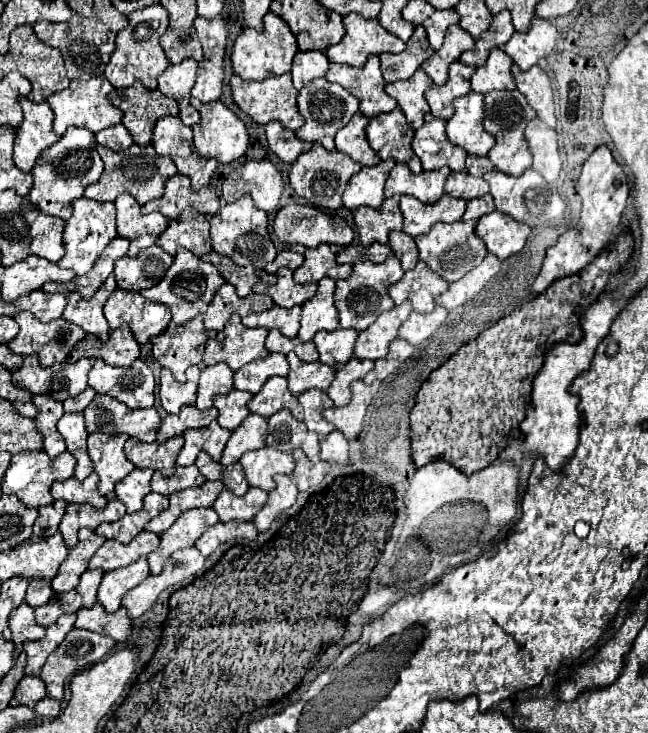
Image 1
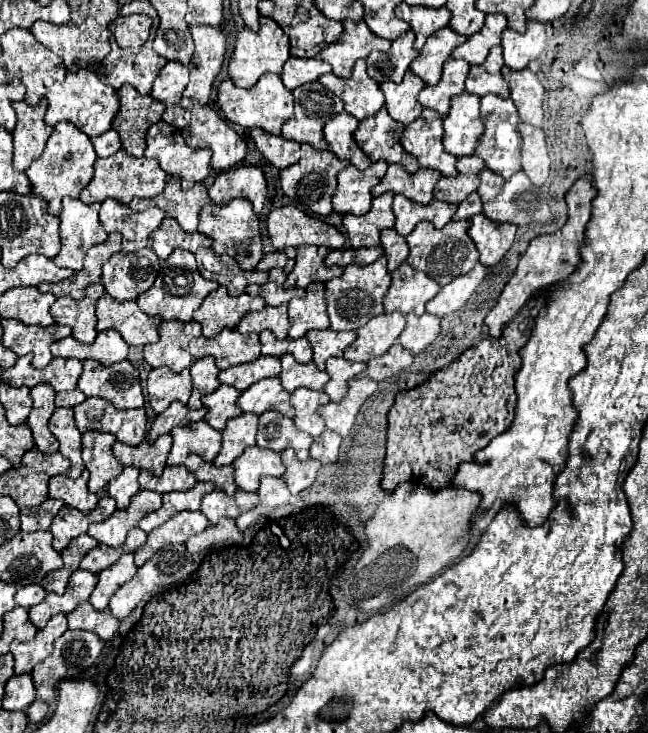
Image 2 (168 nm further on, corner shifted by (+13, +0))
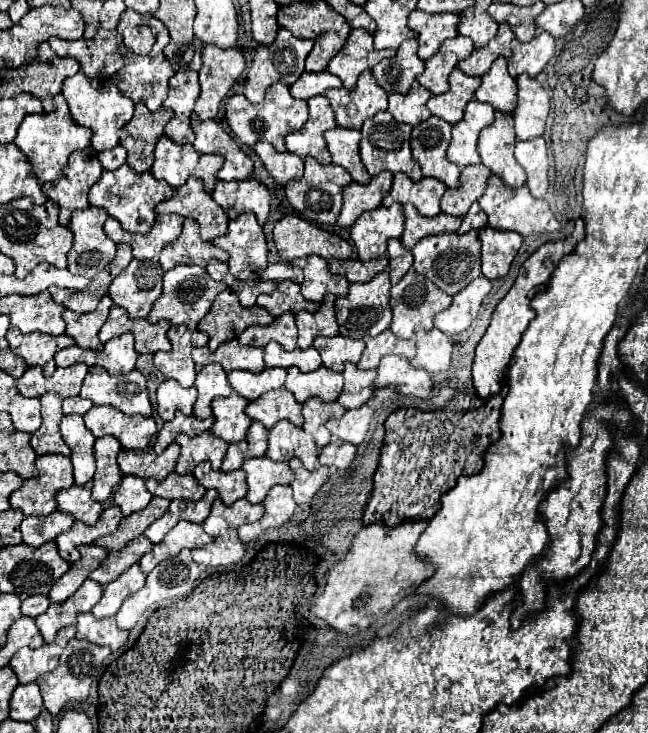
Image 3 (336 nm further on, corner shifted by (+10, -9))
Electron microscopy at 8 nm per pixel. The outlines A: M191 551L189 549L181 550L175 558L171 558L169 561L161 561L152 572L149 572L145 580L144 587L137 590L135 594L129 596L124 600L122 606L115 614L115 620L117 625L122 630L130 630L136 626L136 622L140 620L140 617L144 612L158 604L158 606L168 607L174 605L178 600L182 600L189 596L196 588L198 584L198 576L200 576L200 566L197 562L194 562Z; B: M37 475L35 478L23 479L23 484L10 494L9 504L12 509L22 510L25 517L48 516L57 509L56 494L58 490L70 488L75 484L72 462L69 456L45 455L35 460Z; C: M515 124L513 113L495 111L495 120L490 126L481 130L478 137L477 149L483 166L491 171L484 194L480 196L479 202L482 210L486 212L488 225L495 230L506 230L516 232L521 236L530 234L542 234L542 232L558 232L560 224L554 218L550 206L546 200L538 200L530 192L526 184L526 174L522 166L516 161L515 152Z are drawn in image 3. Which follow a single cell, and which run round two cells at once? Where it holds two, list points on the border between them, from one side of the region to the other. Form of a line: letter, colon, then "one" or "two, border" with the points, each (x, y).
A: one
B: one
C: two, border (491, 174), (493, 173), (511, 187), (523, 186)

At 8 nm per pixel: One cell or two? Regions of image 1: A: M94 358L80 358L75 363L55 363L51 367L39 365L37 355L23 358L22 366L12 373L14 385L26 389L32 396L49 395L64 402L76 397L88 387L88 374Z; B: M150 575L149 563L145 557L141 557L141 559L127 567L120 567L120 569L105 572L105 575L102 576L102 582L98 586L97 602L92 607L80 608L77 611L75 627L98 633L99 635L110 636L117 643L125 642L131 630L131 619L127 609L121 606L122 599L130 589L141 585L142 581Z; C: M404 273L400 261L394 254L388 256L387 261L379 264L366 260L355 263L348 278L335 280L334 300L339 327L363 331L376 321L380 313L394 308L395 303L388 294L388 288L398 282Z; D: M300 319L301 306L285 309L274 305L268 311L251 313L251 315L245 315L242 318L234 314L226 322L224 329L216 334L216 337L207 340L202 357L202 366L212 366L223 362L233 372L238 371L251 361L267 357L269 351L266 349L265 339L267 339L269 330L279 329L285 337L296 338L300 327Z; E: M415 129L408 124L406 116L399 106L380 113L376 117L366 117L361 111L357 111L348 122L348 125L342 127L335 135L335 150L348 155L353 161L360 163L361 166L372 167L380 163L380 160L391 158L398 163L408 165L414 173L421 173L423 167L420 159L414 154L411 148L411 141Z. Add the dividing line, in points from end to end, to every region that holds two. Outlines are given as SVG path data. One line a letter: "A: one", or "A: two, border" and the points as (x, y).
A: one
B: two, border (97, 602), (108, 612), (113, 612), (120, 605)
C: one
D: two, border (241, 318), (240, 320), (248, 327), (259, 326), (268, 330)
E: two, border (370, 118), (365, 127), (365, 136), (369, 146), (381, 159)

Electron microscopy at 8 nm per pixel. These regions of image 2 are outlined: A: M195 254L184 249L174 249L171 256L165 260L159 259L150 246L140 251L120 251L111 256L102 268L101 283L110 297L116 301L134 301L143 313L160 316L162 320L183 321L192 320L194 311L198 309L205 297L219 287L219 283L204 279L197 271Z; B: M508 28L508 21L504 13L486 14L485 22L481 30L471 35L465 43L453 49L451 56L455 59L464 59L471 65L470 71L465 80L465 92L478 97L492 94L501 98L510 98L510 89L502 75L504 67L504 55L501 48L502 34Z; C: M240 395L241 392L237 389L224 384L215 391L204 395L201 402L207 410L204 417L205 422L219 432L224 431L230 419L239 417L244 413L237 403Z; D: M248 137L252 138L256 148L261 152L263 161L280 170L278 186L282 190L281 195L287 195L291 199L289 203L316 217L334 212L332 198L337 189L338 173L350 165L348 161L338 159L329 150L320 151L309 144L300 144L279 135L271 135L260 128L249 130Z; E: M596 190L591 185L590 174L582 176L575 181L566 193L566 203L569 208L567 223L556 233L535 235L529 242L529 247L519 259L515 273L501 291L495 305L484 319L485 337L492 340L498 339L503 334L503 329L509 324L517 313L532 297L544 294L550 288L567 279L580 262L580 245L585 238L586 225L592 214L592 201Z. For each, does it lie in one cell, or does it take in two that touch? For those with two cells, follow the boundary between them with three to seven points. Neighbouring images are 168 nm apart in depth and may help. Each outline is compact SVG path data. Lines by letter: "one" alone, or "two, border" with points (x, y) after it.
A: two, border (162, 260), (160, 269), (150, 287), (135, 299)
B: two, border (500, 46), (495, 45), (482, 62), (471, 66)
C: one
D: two, border (300, 144), (299, 158), (293, 164), (280, 170)
E: one

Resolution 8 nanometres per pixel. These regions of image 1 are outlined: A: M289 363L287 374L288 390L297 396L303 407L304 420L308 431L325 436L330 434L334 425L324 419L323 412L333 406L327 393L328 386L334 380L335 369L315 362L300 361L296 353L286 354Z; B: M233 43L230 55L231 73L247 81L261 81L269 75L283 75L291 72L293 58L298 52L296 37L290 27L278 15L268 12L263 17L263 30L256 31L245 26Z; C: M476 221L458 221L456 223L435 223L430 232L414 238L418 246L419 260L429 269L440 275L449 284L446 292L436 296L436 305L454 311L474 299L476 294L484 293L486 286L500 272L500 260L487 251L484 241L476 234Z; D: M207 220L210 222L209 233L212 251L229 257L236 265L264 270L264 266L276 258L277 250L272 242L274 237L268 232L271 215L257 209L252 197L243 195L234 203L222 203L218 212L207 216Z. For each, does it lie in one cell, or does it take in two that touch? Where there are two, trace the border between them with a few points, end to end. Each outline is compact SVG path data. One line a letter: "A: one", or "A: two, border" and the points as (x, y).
A: two, border (326, 391), (320, 388), (310, 388), (296, 395)
B: one
C: two, border (488, 251), (478, 264), (449, 284)
D: one

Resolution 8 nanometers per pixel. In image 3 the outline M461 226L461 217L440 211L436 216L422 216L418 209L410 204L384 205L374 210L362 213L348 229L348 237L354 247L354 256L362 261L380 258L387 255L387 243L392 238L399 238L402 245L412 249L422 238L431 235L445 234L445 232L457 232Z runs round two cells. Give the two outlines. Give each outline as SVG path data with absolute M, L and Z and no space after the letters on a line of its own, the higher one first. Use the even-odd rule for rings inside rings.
M384 205L362 213L348 229L354 256L362 261L387 255L387 243L404 231L403 205Z
M403 205L404 231L399 239L402 245L412 249L422 238L431 235L457 232L461 226L461 217L440 211L436 216L422 216L413 205Z

